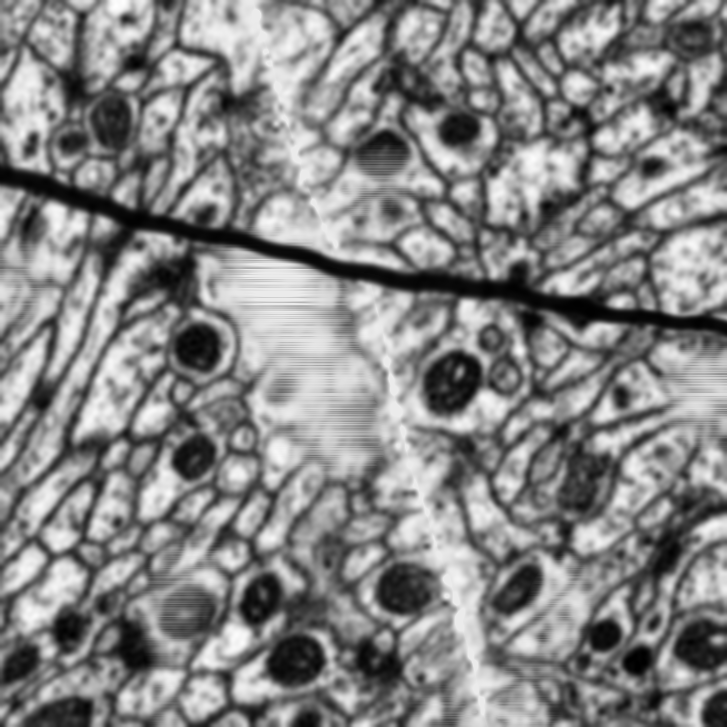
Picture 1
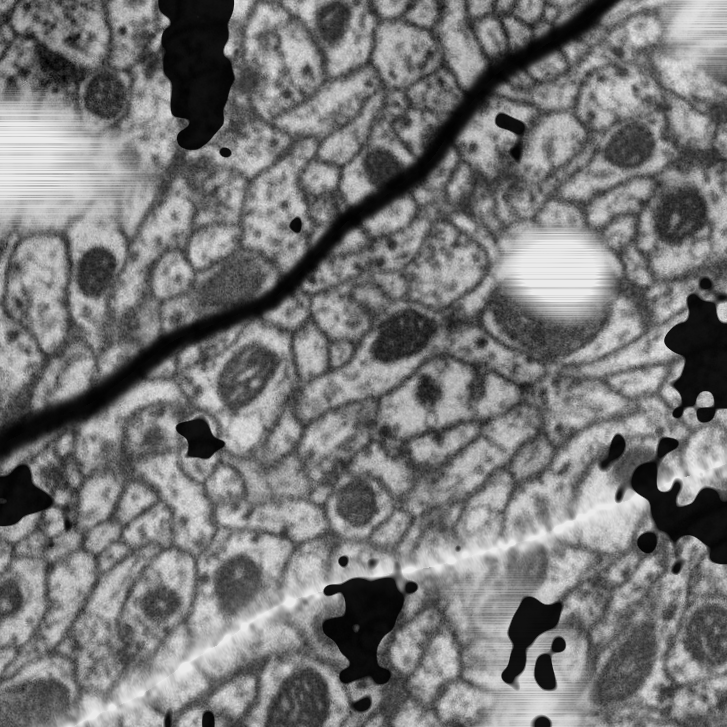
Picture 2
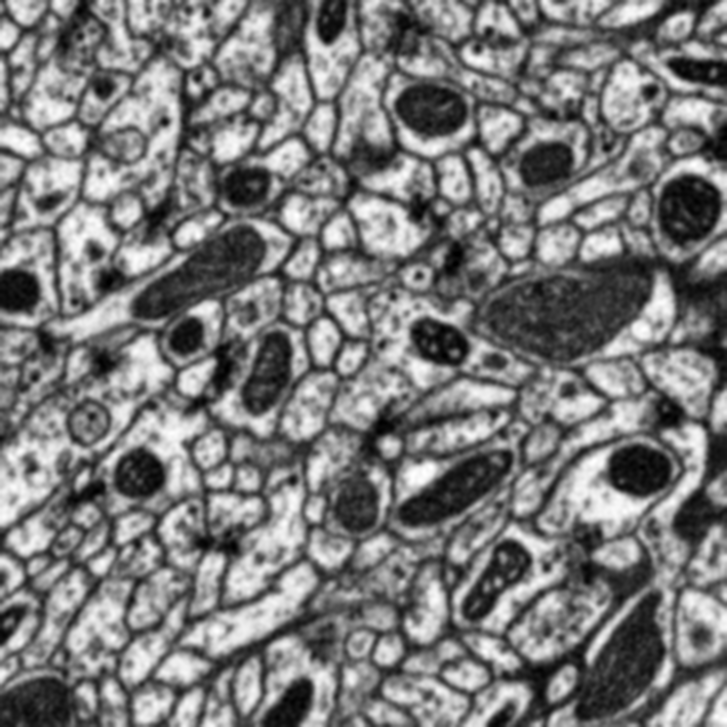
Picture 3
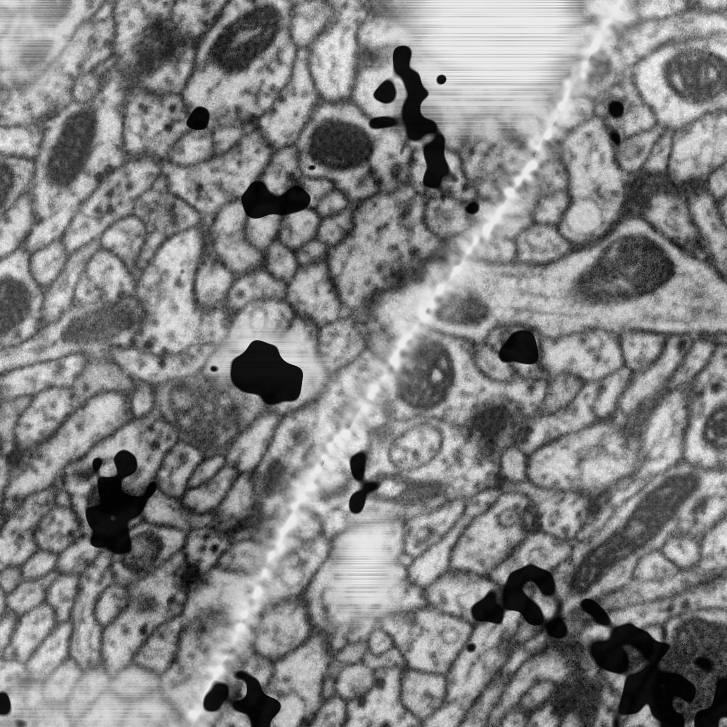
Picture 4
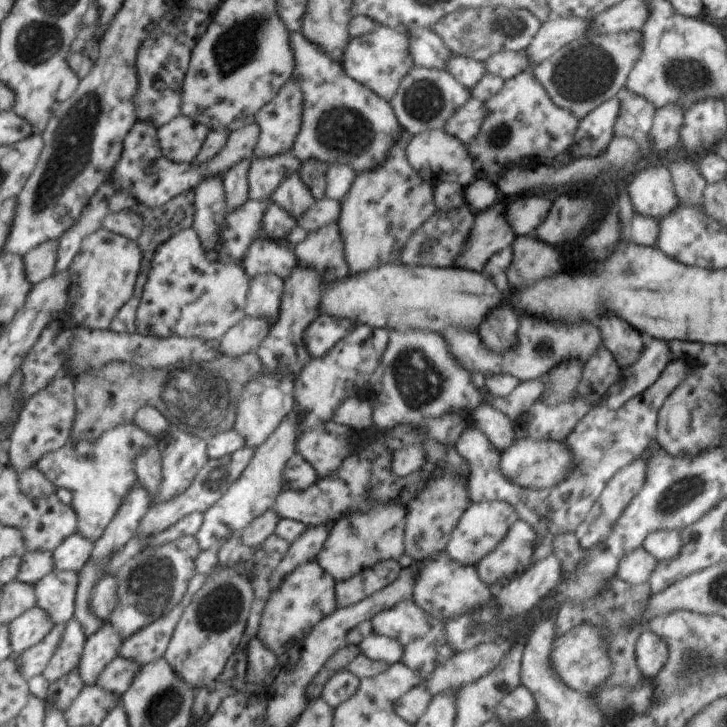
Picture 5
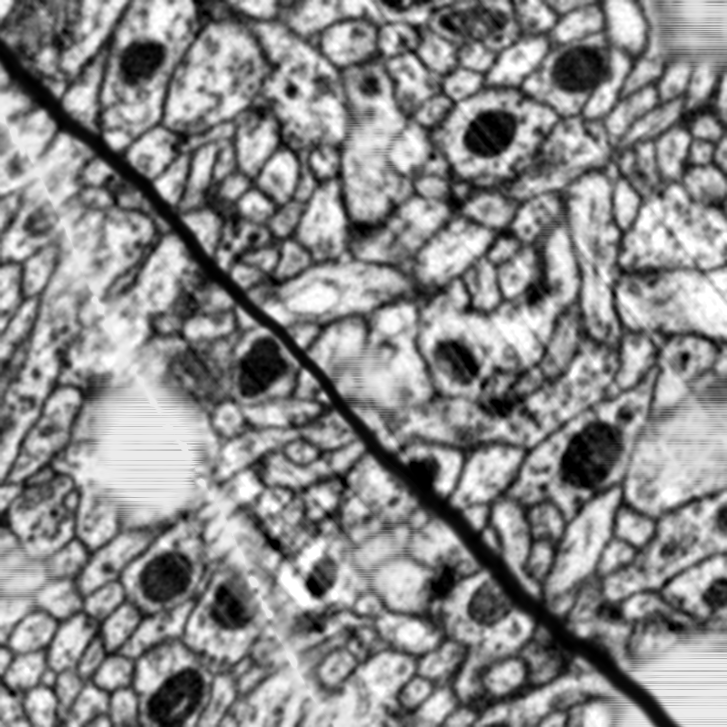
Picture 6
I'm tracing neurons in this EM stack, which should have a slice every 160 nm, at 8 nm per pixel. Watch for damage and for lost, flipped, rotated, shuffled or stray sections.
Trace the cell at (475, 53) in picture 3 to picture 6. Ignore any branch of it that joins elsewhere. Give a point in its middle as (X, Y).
(493, 20)

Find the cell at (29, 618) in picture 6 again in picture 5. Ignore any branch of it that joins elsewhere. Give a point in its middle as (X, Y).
(28, 630)

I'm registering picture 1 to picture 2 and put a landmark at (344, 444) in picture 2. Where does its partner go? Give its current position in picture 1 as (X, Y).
(371, 454)

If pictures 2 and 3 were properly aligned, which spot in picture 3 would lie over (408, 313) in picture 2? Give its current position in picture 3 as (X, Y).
(428, 324)

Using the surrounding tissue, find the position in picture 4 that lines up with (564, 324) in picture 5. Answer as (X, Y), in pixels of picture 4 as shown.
(569, 315)

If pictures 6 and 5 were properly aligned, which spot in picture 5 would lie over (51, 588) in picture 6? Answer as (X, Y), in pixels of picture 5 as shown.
(41, 589)

